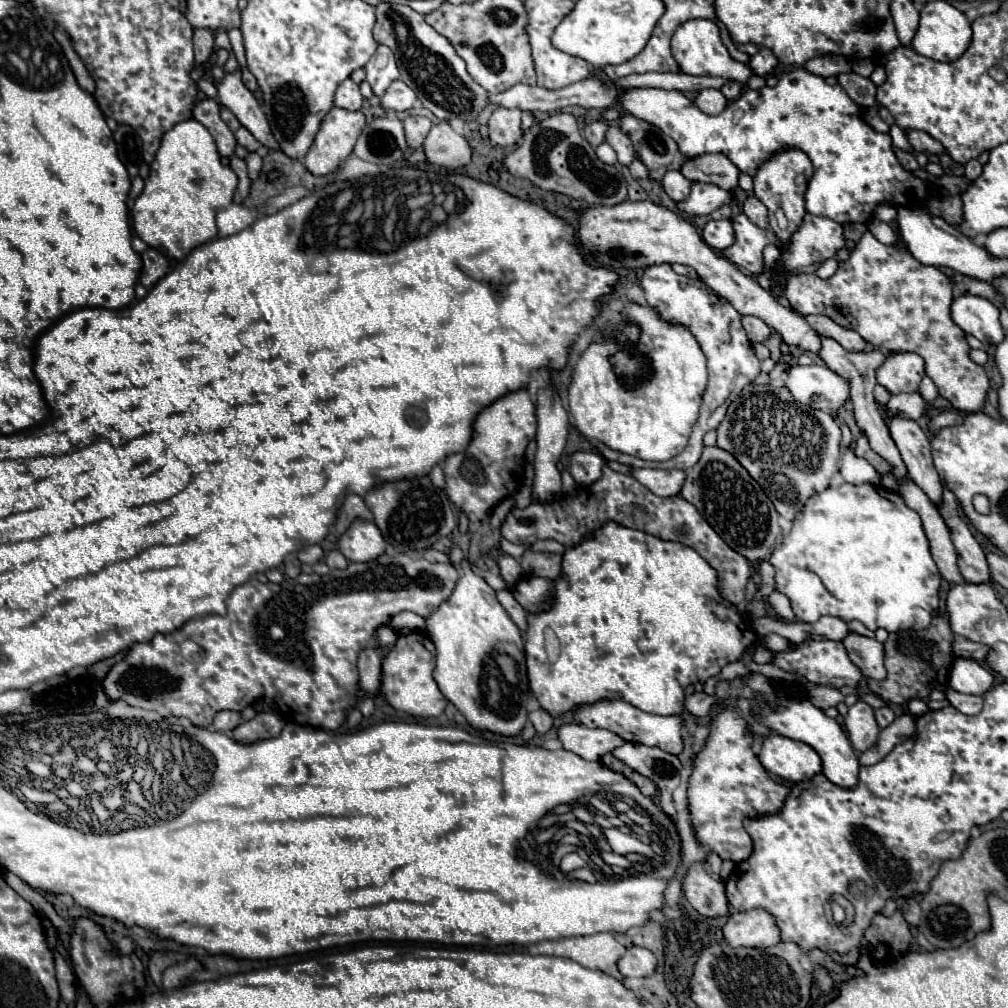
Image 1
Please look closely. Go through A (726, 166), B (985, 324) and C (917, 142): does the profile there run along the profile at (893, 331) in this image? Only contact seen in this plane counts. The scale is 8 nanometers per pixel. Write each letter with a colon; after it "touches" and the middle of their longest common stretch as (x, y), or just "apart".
A: apart
B: touches (952, 317)
C: apart

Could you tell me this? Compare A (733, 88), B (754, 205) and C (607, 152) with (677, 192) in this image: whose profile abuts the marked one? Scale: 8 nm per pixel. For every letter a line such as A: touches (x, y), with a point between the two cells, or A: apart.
A: apart
B: apart
C: apart

